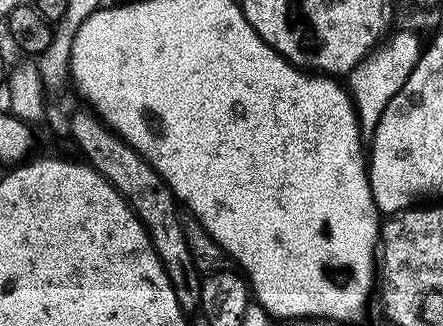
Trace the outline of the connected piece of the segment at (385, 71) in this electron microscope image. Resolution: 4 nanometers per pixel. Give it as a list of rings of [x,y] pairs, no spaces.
[[[407,29],[392,32],[376,48],[347,75],[347,90],[355,104],[356,113],[359,117],[359,126],[367,135],[374,134],[385,107],[389,100],[393,99],[397,92],[401,91],[409,75],[420,59],[423,43],[420,43],[418,35]]]

